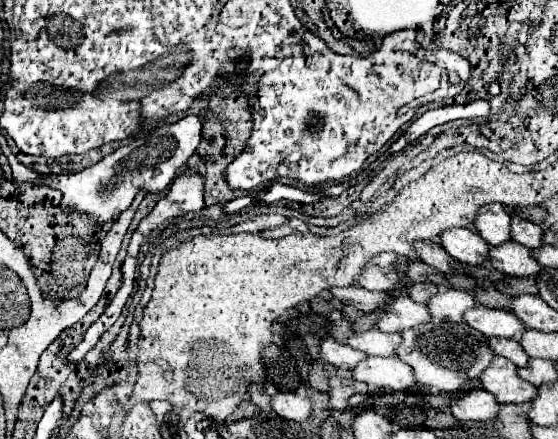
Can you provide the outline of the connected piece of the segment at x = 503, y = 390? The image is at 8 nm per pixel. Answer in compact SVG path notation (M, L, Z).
M495 356L479 380L483 388L491 392L501 404L523 404L531 402L537 396L537 388L533 384L527 384L517 374L517 366L503 356Z

